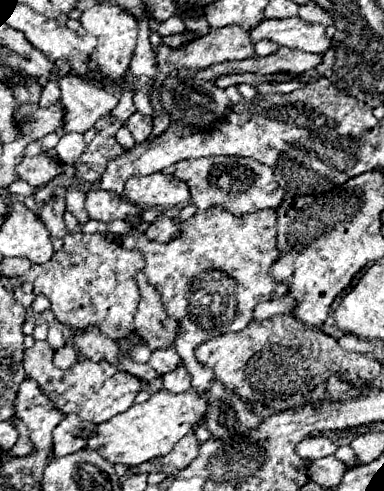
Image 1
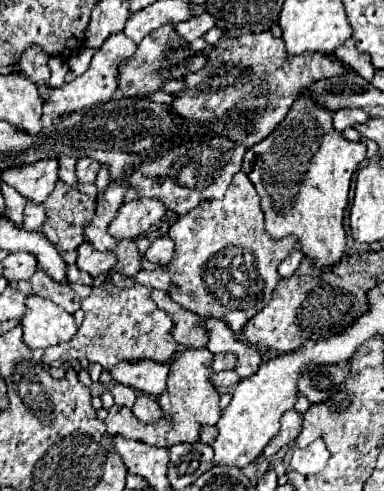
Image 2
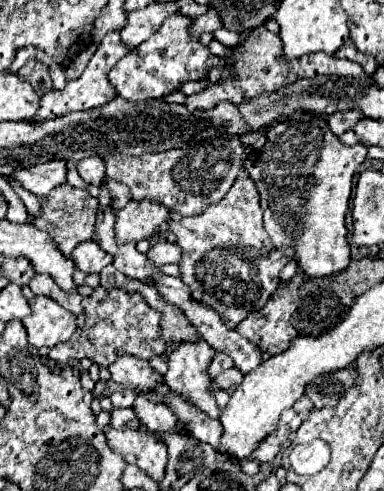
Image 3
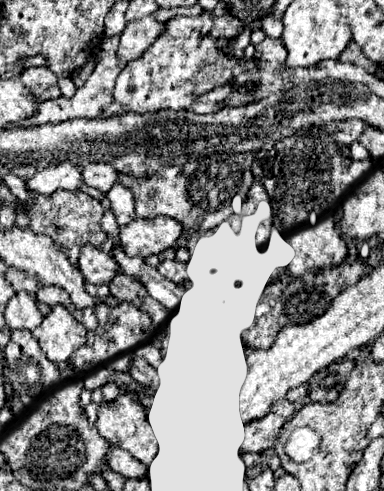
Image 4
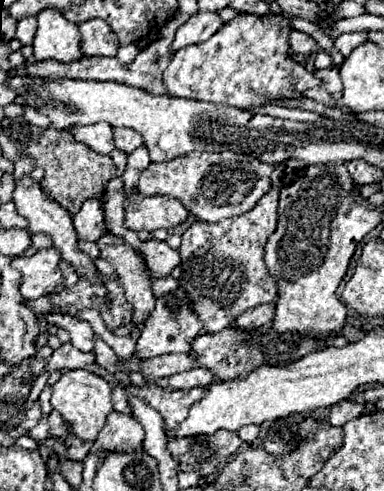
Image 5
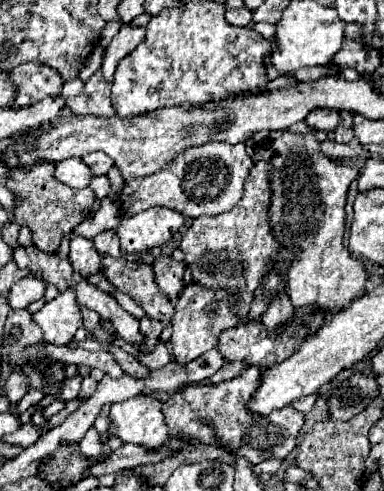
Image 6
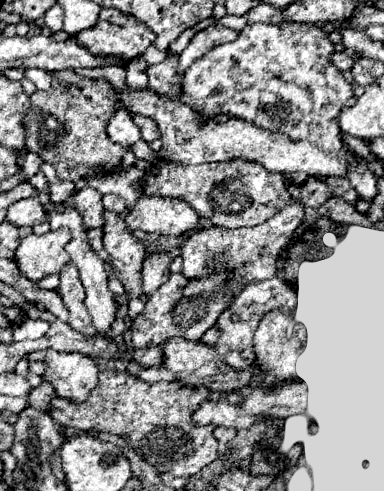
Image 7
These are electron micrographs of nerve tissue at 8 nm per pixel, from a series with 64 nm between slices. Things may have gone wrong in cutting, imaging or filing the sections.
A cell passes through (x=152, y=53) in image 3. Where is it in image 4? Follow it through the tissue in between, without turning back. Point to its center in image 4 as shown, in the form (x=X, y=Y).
(x=185, y=61)

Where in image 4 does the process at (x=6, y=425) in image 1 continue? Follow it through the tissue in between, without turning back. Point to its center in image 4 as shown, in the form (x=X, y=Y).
(x=140, y=490)

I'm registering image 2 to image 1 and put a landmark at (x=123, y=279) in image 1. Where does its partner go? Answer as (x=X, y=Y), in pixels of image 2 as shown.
(x=151, y=310)

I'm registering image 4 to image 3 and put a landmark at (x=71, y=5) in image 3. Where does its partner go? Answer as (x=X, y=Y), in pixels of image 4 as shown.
(x=75, y=11)

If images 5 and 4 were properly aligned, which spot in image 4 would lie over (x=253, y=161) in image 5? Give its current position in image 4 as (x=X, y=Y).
(x=232, y=158)

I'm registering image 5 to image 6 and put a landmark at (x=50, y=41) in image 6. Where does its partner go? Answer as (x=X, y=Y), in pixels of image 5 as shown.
(x=123, y=6)

